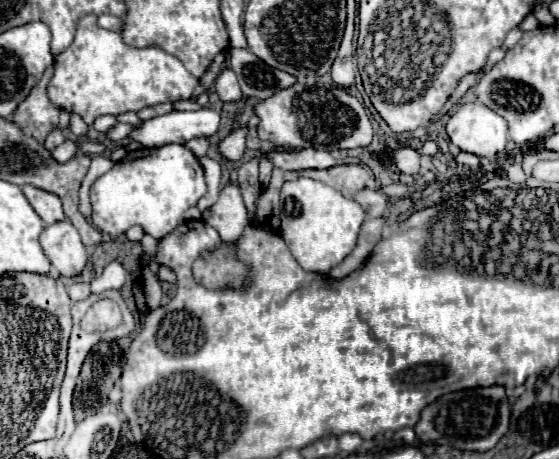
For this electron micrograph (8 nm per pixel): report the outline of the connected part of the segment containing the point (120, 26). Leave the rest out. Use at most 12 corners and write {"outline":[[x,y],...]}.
{"outline":[[100,16],[98,24],[106,30],[122,32],[124,22],[116,16]]}

